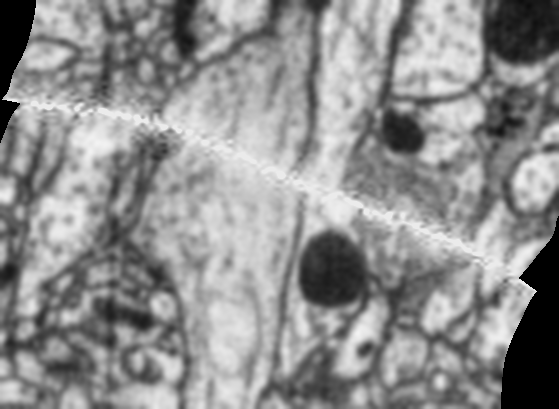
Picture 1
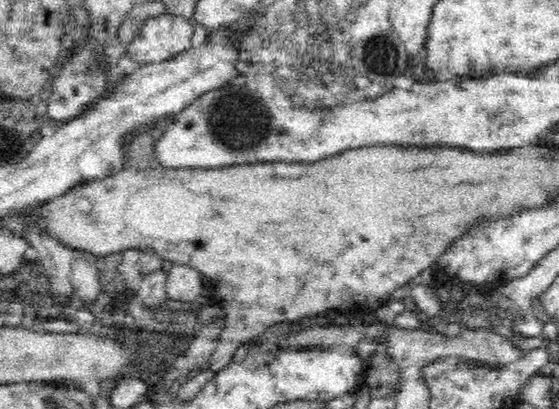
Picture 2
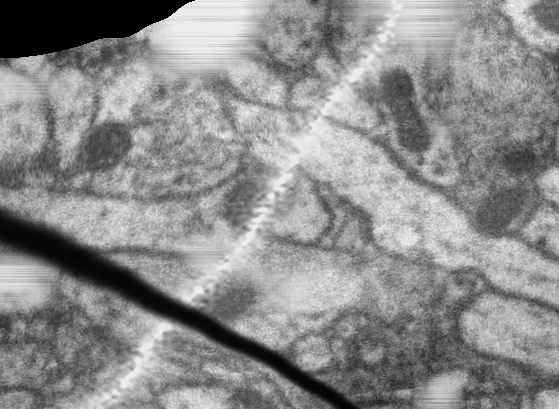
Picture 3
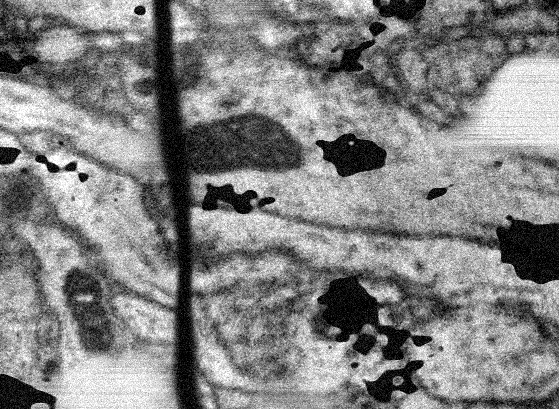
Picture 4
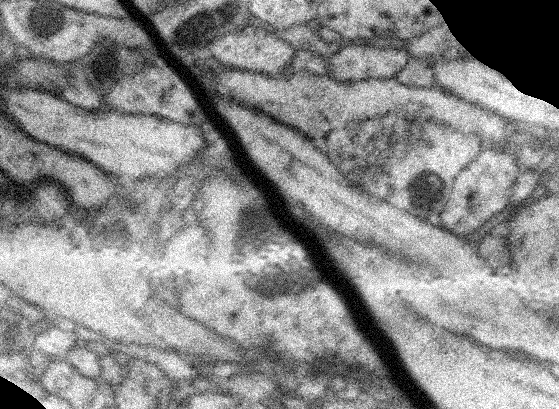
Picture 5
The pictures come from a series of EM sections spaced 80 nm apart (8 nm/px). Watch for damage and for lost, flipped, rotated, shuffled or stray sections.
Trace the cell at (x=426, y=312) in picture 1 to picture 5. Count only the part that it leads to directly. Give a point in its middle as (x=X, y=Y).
(x=356, y=61)

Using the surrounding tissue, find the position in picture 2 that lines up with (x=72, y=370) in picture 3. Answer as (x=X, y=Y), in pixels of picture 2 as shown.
(x=434, y=319)

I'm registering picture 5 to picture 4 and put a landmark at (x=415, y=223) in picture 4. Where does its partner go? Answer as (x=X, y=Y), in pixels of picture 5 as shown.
(x=397, y=316)

